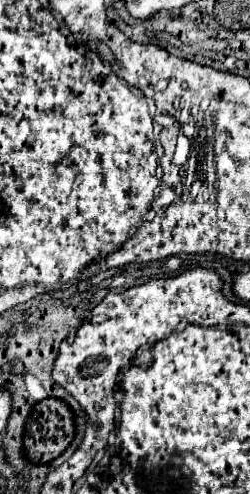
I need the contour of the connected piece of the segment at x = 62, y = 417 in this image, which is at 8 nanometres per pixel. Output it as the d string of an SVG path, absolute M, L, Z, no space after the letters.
M45 398L35 406L35 418L27 424L27 438L23 440L27 458L35 464L47 464L61 456L75 438L75 414L67 402L59 398Z

